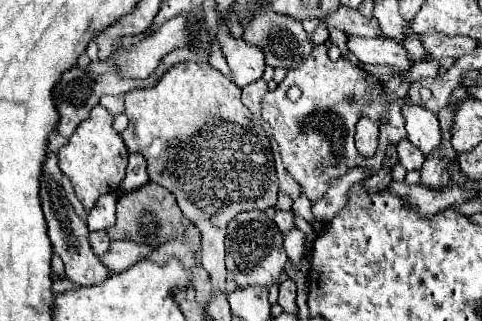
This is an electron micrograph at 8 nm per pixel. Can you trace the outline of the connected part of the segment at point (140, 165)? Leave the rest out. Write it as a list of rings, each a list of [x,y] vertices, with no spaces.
[[[131,154],[129,156],[129,166],[127,166],[127,176],[119,186],[119,192],[131,192],[135,188],[141,188],[149,180],[146,172],[147,163],[143,158],[139,158],[139,154]]]

